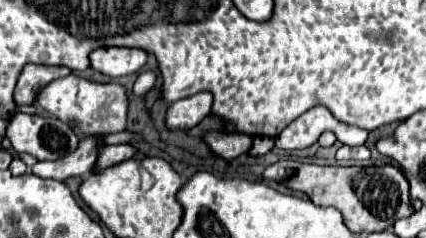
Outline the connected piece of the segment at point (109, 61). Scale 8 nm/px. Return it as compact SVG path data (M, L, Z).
M110 46L110 48L96 48L90 54L92 68L108 74L108 76L124 76L138 72L148 60L148 52L140 48L126 48L126 46Z

